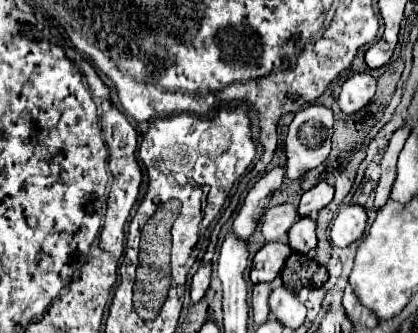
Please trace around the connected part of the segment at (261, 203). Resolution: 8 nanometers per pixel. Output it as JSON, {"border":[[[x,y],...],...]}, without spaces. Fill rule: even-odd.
{"border":[[[274,167],[262,179],[258,179],[254,183],[254,187],[248,191],[244,205],[240,207],[240,211],[234,219],[234,225],[232,225],[232,233],[240,241],[248,241],[248,237],[254,233],[258,219],[262,217],[264,209],[270,203],[270,197],[274,195],[274,191],[278,191],[282,187],[282,179],[284,179],[284,169]]]}

